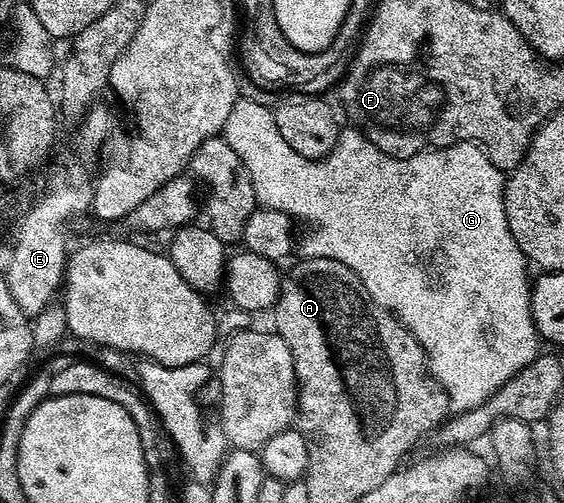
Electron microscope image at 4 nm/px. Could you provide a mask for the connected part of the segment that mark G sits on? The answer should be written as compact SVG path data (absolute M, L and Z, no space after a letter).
M242 96L231 107L231 115L227 115L227 123L223 130L225 141L239 155L247 175L251 175L251 183L255 187L258 206L262 209L274 209L283 211L294 222L306 225L309 230L305 238L300 238L299 253L302 258L322 257L323 259L335 259L343 263L343 267L351 267L355 275L363 283L363 287L369 292L369 297L379 307L383 307L388 313L394 313L413 333L413 338L421 345L425 353L427 372L441 389L449 397L450 410L458 413L467 413L469 410L479 407L488 397L498 393L504 385L517 373L523 371L539 355L539 338L537 328L533 322L533 312L529 306L529 294L531 292L530 266L525 260L519 243L515 243L515 235L511 235L511 227L507 223L505 214L505 182L506 174L485 153L480 145L452 145L446 149L425 150L417 156L408 159L388 157L383 151L376 149L365 134L356 127L342 128L337 138L337 146L331 150L328 156L319 161L312 161L287 147L283 143L283 135L279 135L279 127L275 127L273 109L268 105L255 103L251 98Z

